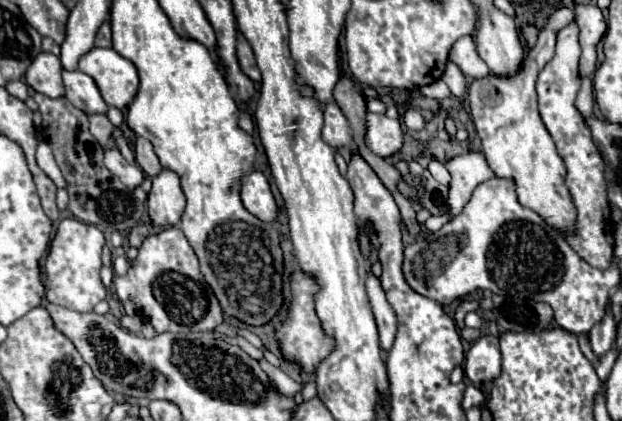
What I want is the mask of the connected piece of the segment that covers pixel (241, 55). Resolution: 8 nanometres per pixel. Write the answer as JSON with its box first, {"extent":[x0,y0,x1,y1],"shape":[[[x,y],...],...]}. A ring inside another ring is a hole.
{"extent":[238,33,260,83],"shape":[[[238,33],[238,61],[240,61],[240,67],[242,71],[256,83],[260,83],[260,71],[258,71],[258,65],[256,65],[256,59],[254,59],[254,51],[250,47],[250,43],[244,39],[242,33]]]}

